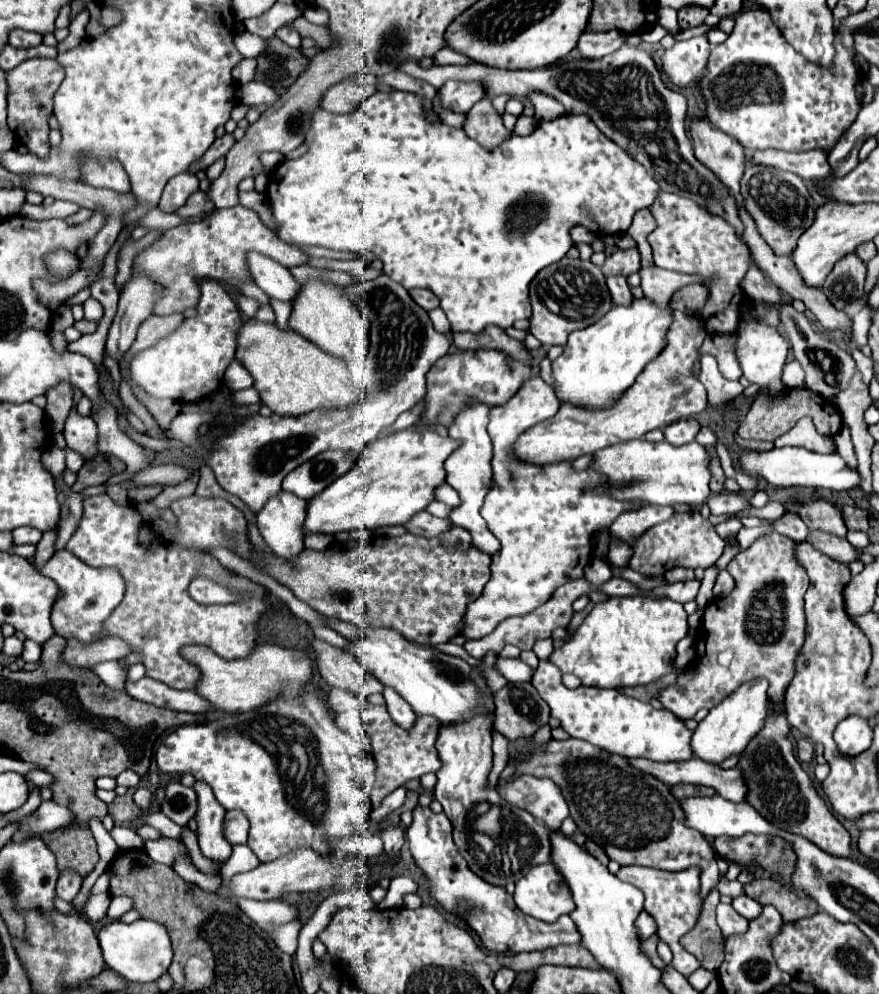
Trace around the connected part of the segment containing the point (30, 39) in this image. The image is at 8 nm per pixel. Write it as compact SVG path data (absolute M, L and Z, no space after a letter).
M27 30L9 32L9 44L15 48L33 48L33 46L39 46L41 40L43 40L43 36L37 32L27 32Z

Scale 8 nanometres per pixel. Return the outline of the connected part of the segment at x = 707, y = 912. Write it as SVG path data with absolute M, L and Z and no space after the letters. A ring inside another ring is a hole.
M713 890L703 904L703 912L697 920L697 926L681 938L681 944L687 952L695 954L701 962L701 968L717 972L725 958L725 940L715 922L715 906L719 904L719 892Z

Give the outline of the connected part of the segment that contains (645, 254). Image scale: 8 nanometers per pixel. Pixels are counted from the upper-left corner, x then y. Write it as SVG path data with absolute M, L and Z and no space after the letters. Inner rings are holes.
M651 248L639 250L641 252L641 288L645 296L653 298L657 304L667 306L673 292L681 290L689 284L703 284L703 278L697 276L685 276L677 272L665 272L653 264Z

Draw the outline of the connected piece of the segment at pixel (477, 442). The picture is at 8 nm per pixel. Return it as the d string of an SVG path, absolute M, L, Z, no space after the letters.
M469 402L465 406L465 410L461 410L455 418L453 418L453 424L447 428L449 430L449 436L451 438L461 438L465 440L463 446L459 450L455 450L447 462L445 462L445 470L447 470L447 484L451 484L459 494L461 494L461 500L463 504L453 508L451 512L451 522L469 530L471 538L473 538L473 544L487 552L489 556L493 556L497 550L499 550L499 542L497 538L491 534L491 530L487 528L487 522L481 518L481 506L483 506L483 500L485 500L485 494L491 486L491 478L493 478L493 472L491 472L491 454L493 454L493 446L491 446L491 438L487 434L487 424L489 424L489 406L481 404L481 402Z

